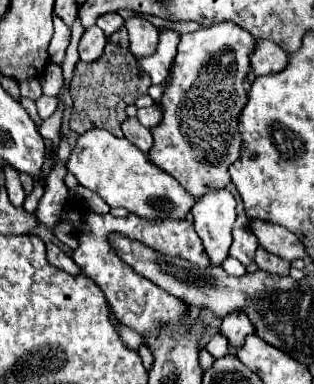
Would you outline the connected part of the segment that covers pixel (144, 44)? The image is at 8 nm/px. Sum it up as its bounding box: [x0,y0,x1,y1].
[125,16,159,58]

